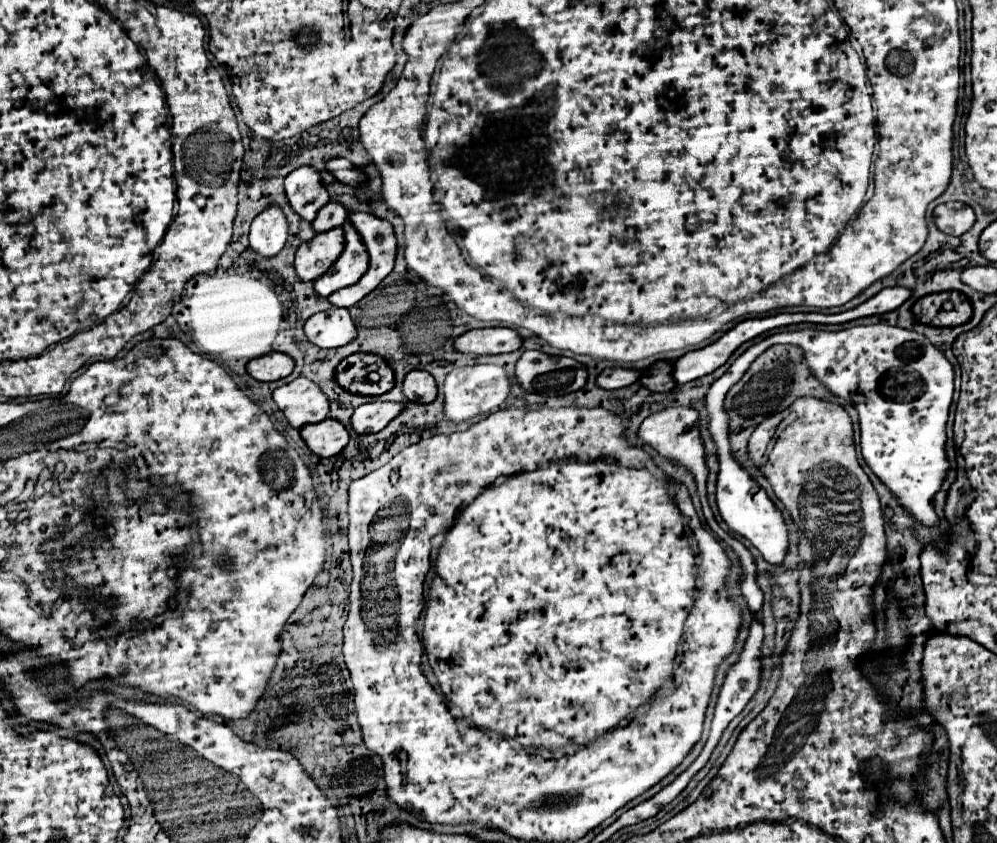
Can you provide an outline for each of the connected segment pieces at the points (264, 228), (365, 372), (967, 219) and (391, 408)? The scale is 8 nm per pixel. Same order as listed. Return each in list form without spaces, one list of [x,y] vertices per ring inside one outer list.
[[[272,203],[252,221],[250,247],[264,257],[272,257],[284,247],[286,239],[288,239],[288,219],[282,213],[282,209],[278,209],[278,205]]]
[[[354,353],[338,365],[336,381],[350,393],[382,395],[394,387],[394,371],[380,355]]]
[[[942,203],[934,209],[934,223],[942,233],[948,235],[962,235],[966,233],[976,221],[974,209],[966,203]]]
[[[374,401],[360,405],[354,411],[352,417],[352,427],[356,433],[366,435],[366,433],[378,433],[382,431],[394,417],[400,415],[406,403],[392,403],[392,401]]]

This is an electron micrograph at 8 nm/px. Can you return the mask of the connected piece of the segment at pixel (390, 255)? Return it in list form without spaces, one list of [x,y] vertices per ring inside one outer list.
[[[350,213],[350,221],[354,223],[354,227],[358,229],[358,233],[364,239],[364,245],[366,245],[366,249],[370,253],[370,267],[362,275],[362,279],[358,283],[354,283],[350,287],[344,287],[344,289],[340,289],[340,291],[336,291],[334,295],[328,297],[330,303],[336,305],[336,307],[352,307],[362,297],[366,297],[370,291],[374,291],[380,285],[380,281],[394,269],[394,259],[396,259],[396,249],[398,249],[394,227],[388,221],[384,221],[384,219],[380,219],[380,217],[372,215],[372,213]]]

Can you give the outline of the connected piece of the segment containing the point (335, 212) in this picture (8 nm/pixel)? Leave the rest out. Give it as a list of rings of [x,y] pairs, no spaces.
[[[332,201],[330,205],[324,205],[318,211],[316,219],[312,221],[312,229],[314,229],[314,233],[326,233],[326,231],[342,225],[346,221],[346,217],[348,217],[348,211],[340,203]]]

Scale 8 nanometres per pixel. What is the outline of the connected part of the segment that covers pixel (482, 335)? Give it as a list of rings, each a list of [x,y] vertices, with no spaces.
[[[486,327],[472,329],[454,341],[454,347],[462,353],[478,353],[478,355],[496,355],[496,353],[512,353],[522,347],[522,335],[508,327]]]

